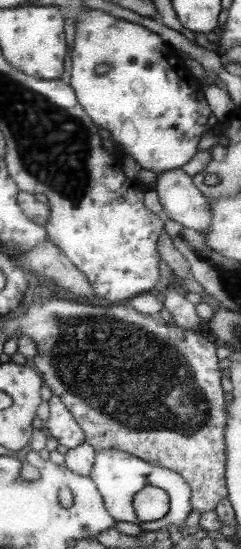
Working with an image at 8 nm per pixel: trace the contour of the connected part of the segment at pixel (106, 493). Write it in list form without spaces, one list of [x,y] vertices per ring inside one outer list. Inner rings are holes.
[[[107,449],[107,451],[95,453],[95,467],[91,469],[89,477],[95,483],[95,487],[99,489],[99,495],[103,497],[103,505],[105,505],[107,513],[111,515],[111,519],[115,519],[115,523],[133,523],[141,531],[149,531],[149,533],[153,533],[153,531],[183,531],[183,529],[187,529],[185,521],[187,521],[187,515],[193,511],[193,507],[191,507],[191,487],[187,487],[187,483],[183,483],[183,477],[179,477],[177,473],[173,473],[169,469],[163,469],[159,465],[145,463],[143,459],[137,459],[135,455],[129,455],[129,453],[121,453],[119,449]],[[147,485],[163,489],[167,493],[169,511],[159,521],[143,523],[135,515],[133,499]]]

